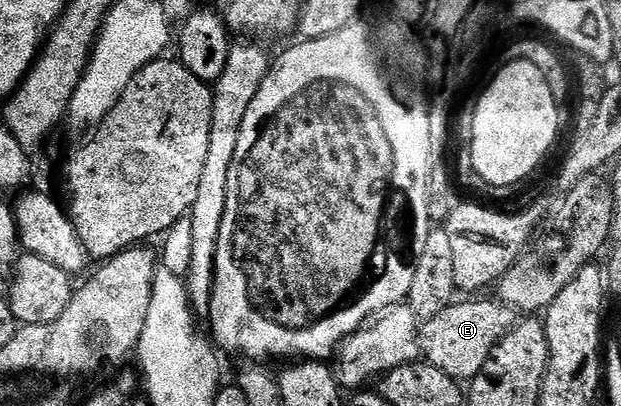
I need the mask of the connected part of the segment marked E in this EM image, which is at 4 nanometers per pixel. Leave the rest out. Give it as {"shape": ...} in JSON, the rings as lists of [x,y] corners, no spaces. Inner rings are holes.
{"shape":[[[476,299],[473,303],[456,301],[427,320],[422,327],[423,358],[452,379],[457,381],[475,379],[483,371],[486,361],[492,358],[492,350],[496,348],[496,344],[518,322],[517,312],[507,303],[492,299]]]}

